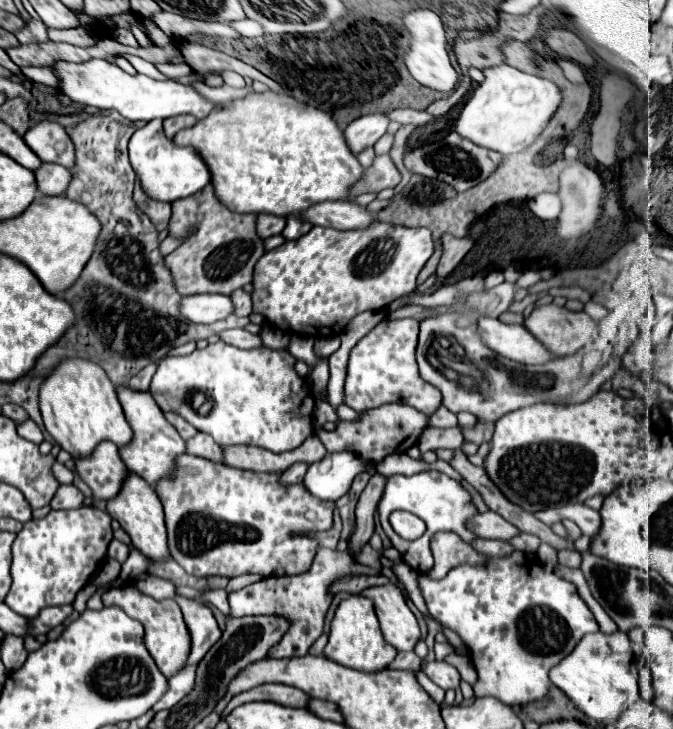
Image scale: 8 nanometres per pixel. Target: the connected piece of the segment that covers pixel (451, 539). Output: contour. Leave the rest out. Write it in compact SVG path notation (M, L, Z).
M438 532L432 536L432 554L434 554L434 568L428 572L430 578L444 578L448 570L460 564L482 564L486 558L484 554L476 552L468 542L460 540L452 532Z

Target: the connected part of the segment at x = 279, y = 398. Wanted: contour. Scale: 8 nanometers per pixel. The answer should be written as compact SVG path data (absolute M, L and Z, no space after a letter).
M216 342L208 344L204 350L194 350L190 356L164 358L152 378L150 392L160 410L180 414L196 430L210 434L220 446L248 444L270 452L286 452L298 448L310 434L314 434L312 412L316 400L306 380L296 374L294 364L296 360L288 350L280 352L266 346L256 350L240 350L236 346Z

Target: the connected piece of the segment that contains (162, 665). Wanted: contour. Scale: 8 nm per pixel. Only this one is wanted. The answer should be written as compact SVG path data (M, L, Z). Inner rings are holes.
M128 584L128 586L120 586L120 588L112 588L112 590L104 592L102 594L102 602L104 602L104 606L120 606L128 616L132 616L132 618L142 622L142 626L146 630L146 636L144 636L146 648L152 654L152 658L156 660L156 664L158 664L158 668L160 668L160 672L164 676L170 678L180 668L186 666L192 642L190 642L188 626L184 624L180 606L174 600L160 600L160 602L156 602L154 598L144 596L136 586Z

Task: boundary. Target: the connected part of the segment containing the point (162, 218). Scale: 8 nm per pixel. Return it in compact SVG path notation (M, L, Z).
M140 188L134 190L134 202L140 206L140 210L144 214L148 214L148 218L152 220L152 224L156 226L158 232L162 232L166 226L168 226L168 220L170 220L170 204L168 202L156 202L156 200L150 200L148 196L142 194Z

